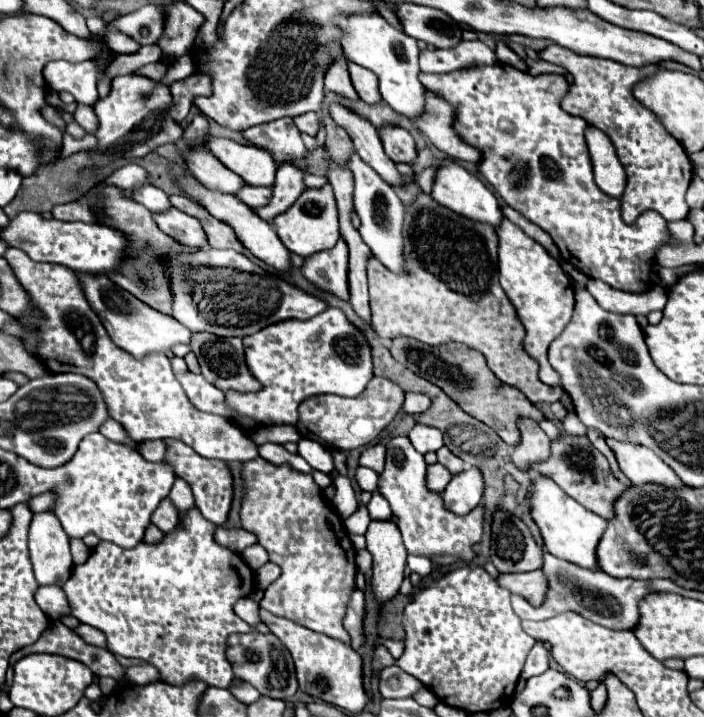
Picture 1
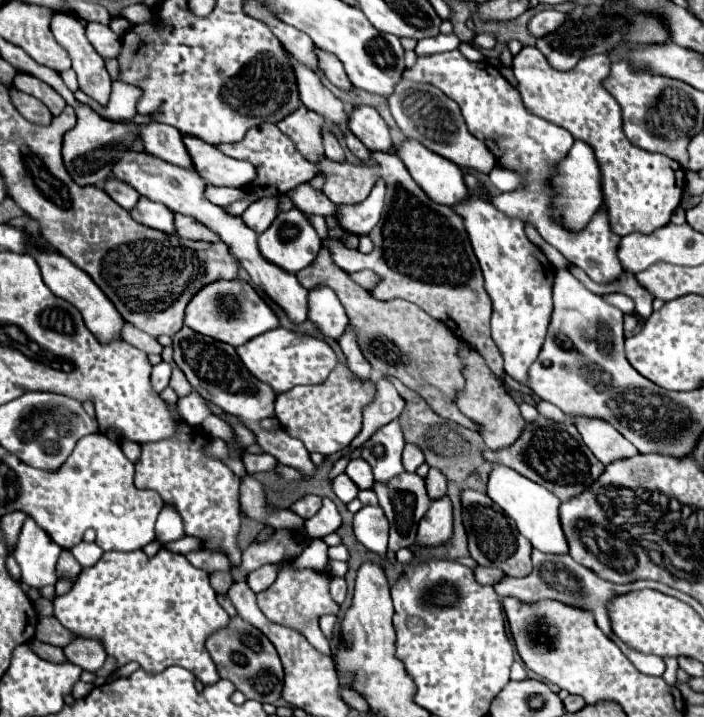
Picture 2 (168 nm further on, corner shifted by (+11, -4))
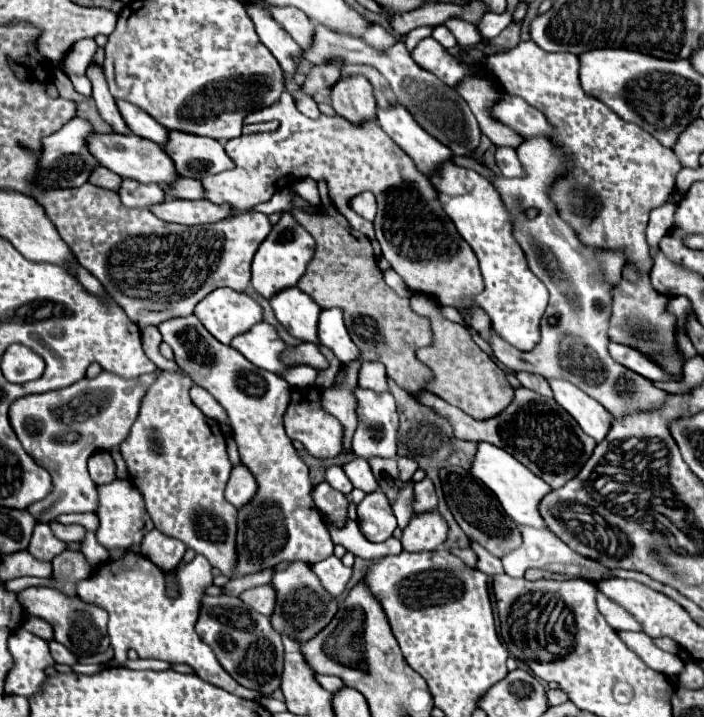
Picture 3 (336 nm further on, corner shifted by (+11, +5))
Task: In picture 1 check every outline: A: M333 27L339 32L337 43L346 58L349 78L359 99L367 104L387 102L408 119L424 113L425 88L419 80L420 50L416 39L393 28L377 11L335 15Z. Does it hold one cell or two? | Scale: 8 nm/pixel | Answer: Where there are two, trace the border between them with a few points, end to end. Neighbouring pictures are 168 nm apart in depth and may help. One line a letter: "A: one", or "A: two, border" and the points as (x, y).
A: two, border (347, 61), (354, 61), (362, 65), (376, 77), (378, 91), (382, 100)

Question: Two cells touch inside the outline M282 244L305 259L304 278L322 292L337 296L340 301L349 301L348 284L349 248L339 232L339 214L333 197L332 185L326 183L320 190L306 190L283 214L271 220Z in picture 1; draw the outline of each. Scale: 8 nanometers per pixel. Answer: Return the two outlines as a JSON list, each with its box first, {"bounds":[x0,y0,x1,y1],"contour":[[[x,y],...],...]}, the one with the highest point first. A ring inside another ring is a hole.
[{"bounds":[271,183,341,258],"contour":[[[326,183],[320,190],[306,190],[283,214],[271,220],[282,244],[301,258],[309,258],[335,246],[341,234],[339,232],[339,214],[333,197],[332,185]]]},{"bounds":[301,237,349,301],"contour":[[[339,237],[333,248],[306,258],[301,270],[318,290],[337,296],[340,301],[349,301],[348,264],[349,248],[344,237]]]}]

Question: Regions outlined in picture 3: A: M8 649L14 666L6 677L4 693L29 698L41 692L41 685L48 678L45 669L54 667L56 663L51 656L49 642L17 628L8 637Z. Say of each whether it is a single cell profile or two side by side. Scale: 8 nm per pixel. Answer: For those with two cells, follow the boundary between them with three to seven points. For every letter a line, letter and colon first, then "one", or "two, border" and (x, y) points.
A: one

